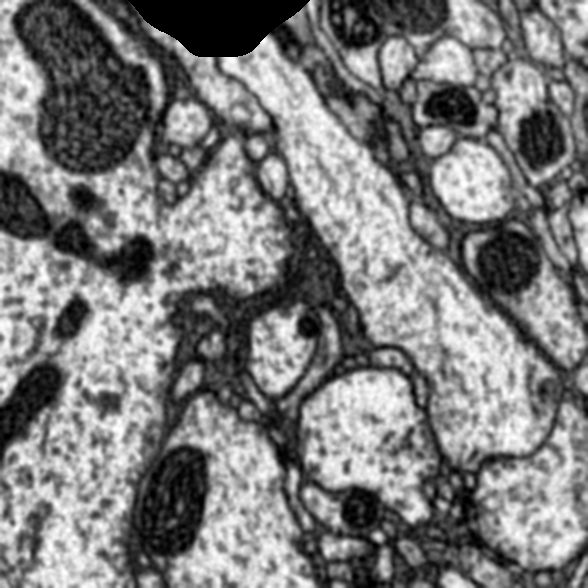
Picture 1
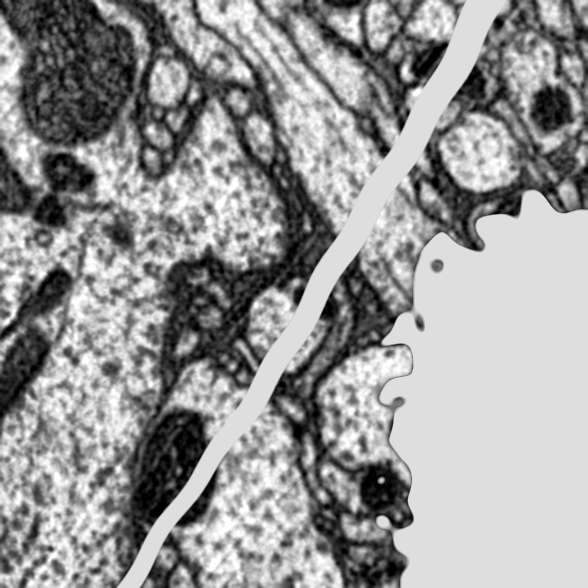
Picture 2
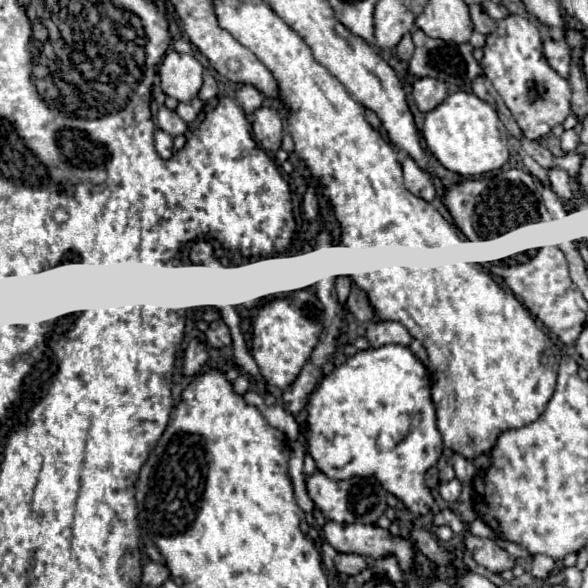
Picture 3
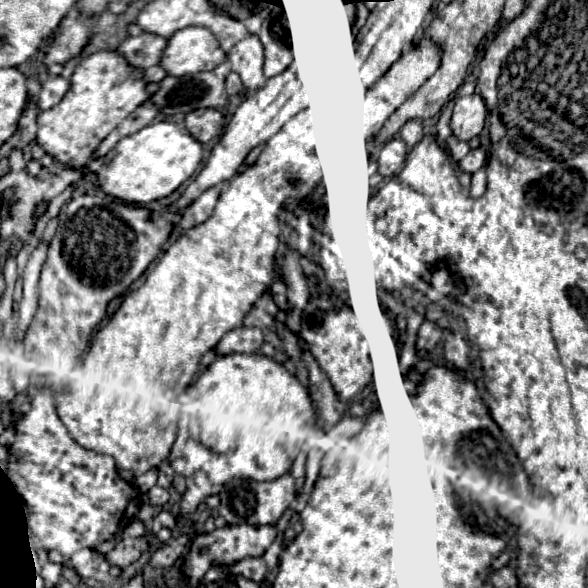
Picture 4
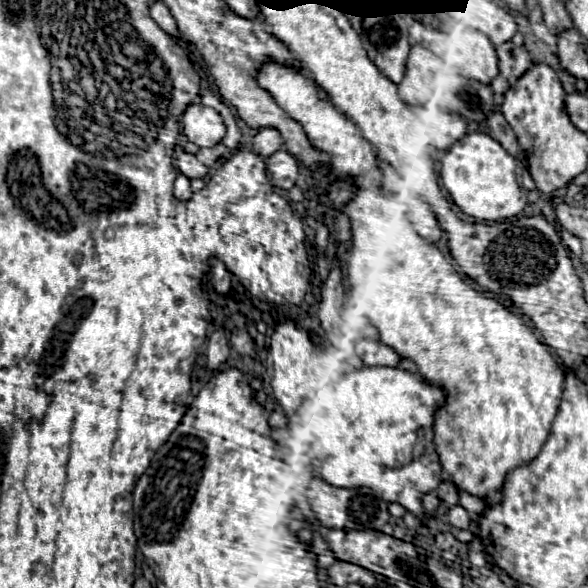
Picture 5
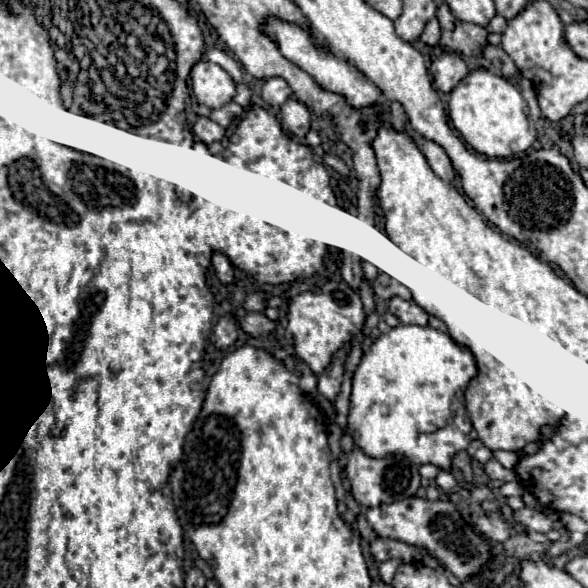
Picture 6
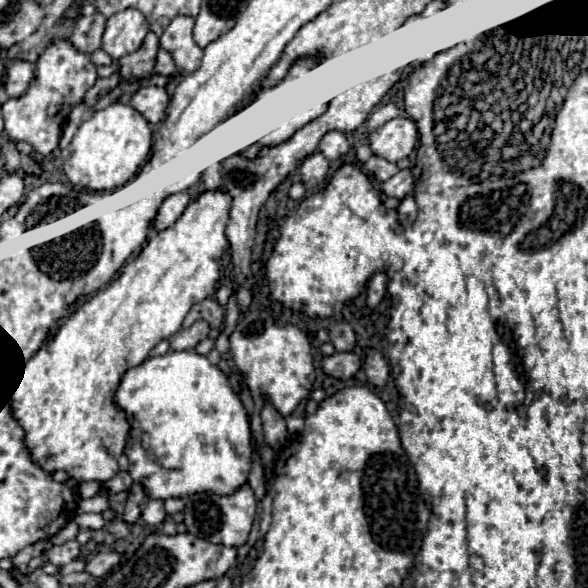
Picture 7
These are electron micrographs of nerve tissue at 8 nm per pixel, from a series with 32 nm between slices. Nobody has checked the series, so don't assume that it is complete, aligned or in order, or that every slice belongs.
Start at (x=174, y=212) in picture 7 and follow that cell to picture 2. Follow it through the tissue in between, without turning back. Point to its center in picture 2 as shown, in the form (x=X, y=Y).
(x=430, y=198)

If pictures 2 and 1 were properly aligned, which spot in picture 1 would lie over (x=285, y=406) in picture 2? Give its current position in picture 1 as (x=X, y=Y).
(x=271, y=431)

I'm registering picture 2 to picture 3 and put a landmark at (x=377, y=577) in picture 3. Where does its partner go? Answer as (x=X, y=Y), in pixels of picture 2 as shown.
(x=392, y=570)

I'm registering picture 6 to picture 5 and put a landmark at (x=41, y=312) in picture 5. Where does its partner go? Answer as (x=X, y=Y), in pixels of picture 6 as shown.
(x=57, y=309)

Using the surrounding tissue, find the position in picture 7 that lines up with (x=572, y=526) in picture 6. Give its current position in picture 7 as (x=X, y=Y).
(x=28, y=559)

